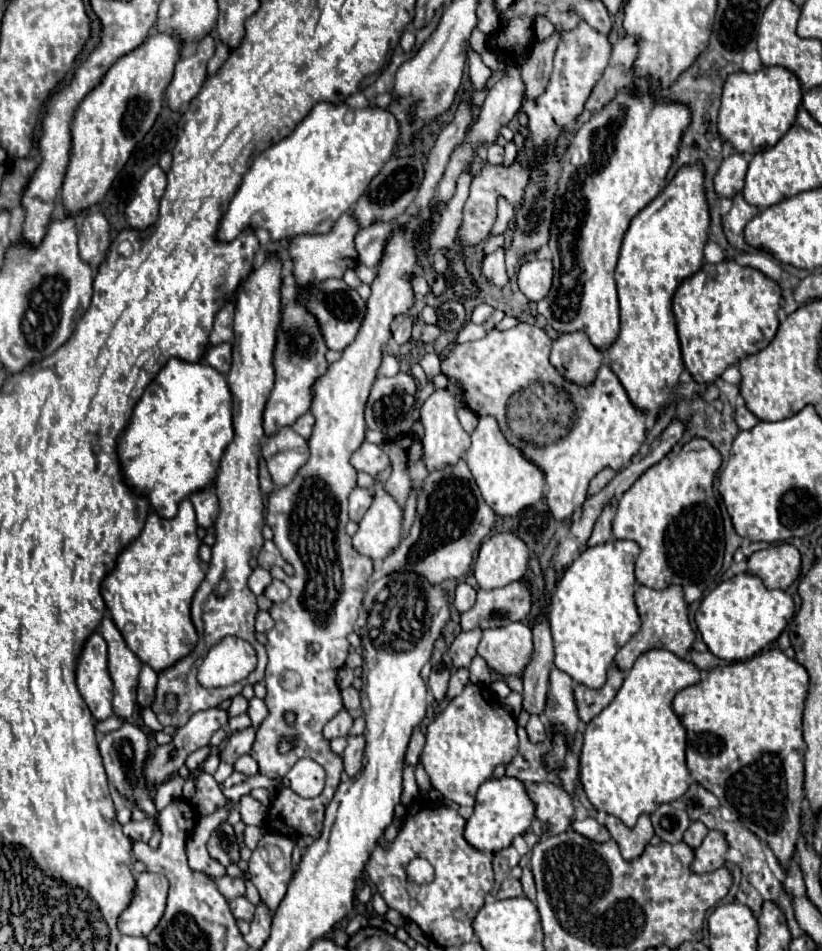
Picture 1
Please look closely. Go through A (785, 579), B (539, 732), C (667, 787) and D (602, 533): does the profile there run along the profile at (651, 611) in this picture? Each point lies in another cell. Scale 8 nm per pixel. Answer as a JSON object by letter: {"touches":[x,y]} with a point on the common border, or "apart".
{"A":"apart","B":"apart","C":{"touches":[654,649]},"D":"apart"}

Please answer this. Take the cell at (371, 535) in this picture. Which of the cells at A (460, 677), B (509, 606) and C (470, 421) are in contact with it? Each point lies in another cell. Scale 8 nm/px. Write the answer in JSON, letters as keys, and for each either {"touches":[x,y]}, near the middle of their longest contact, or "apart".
{"A":"apart","B":"apart","C":"apart"}

